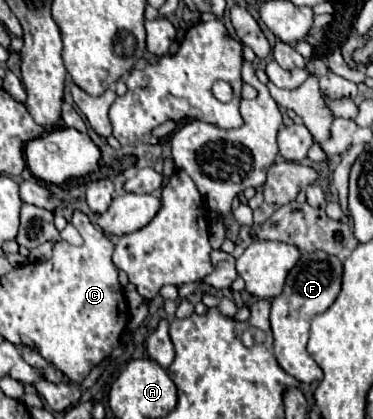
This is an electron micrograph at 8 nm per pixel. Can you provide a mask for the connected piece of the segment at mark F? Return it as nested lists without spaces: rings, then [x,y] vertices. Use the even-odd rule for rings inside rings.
[[[316,251],[314,255],[300,257],[296,267],[288,273],[284,291],[272,299],[270,327],[274,333],[274,355],[278,365],[300,383],[314,383],[322,379],[322,369],[308,355],[306,343],[308,343],[312,319],[334,303],[340,291],[340,283],[342,283],[340,259],[334,255],[326,255],[324,251]]]

